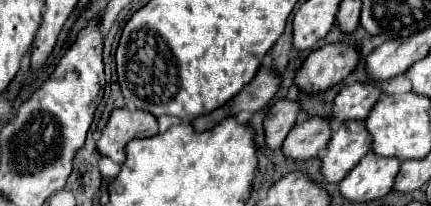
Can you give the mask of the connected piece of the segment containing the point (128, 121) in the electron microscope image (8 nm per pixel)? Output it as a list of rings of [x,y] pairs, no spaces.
[[[127,107],[113,109],[109,113],[107,125],[103,127],[103,137],[97,141],[101,155],[111,157],[115,163],[125,163],[125,145],[137,137],[157,135],[157,119],[147,111],[129,111]]]

